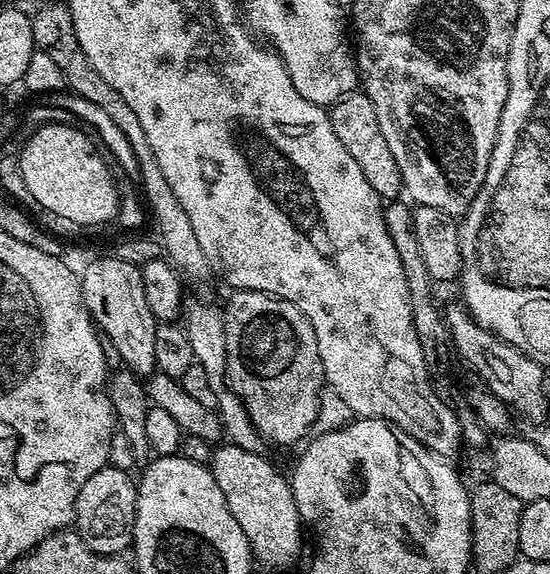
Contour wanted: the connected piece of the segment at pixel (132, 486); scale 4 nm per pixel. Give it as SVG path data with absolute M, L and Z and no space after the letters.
M109 465L101 467L88 481L76 497L74 522L78 535L88 545L90 551L97 555L121 556L122 551L134 541L134 522L136 521L136 501L138 488L131 472L121 471Z

